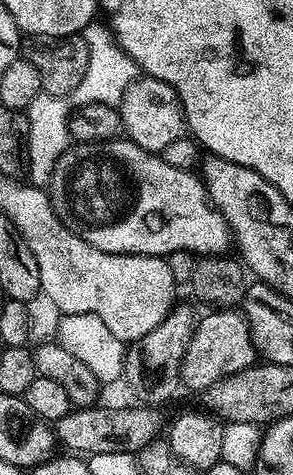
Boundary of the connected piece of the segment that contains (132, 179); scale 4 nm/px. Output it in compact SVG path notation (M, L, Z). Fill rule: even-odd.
M115 139L112 141L87 141L85 143L71 144L60 155L60 159L55 163L54 170L50 175L48 186L50 195L50 208L58 216L60 223L69 233L77 235L81 241L96 247L105 253L133 253L139 257L161 257L163 259L170 256L172 251L188 251L195 255L222 255L227 252L226 244L231 244L232 238L230 229L226 226L226 221L219 215L217 209L210 204L210 198L206 195L206 186L202 183L202 178L197 172L189 169L177 169L166 163L161 155L149 153L144 147L137 146L129 139Z

